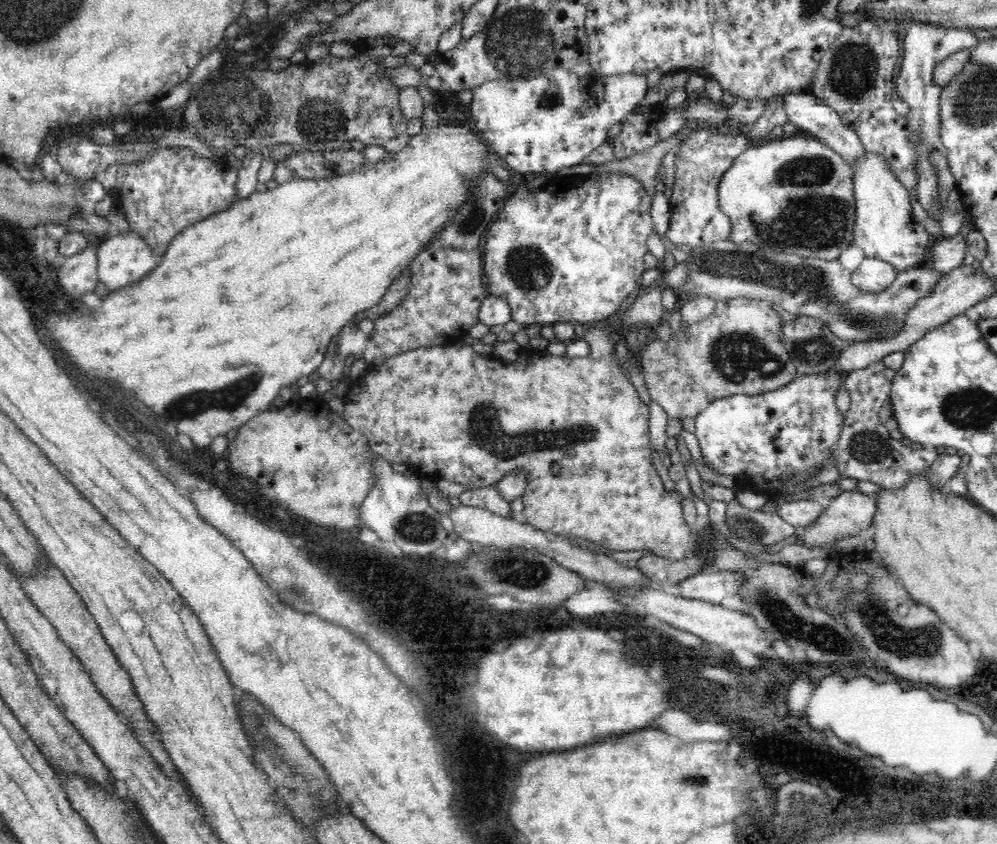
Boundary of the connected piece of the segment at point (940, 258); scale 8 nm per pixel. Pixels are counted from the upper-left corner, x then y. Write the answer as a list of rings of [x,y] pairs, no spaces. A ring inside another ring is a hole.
[[[955,234],[949,238],[940,237],[935,246],[931,246],[931,268],[945,274],[949,270],[964,264],[968,256],[968,237]]]

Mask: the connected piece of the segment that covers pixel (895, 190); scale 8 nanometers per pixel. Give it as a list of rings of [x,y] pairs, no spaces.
[[[868,153],[864,161],[853,166],[857,201],[853,243],[861,248],[866,258],[888,261],[896,272],[921,266],[928,258],[930,233],[914,219],[906,189],[896,181],[882,158]]]

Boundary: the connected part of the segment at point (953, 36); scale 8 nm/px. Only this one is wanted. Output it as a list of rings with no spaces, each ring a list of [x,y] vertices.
[[[911,23],[904,38],[904,56],[900,64],[900,72],[895,82],[895,95],[908,104],[910,112],[908,118],[914,135],[920,139],[922,151],[928,155],[930,165],[937,171],[938,189],[957,189],[957,182],[952,174],[947,160],[947,151],[942,143],[940,130],[939,96],[940,87],[933,80],[933,71],[936,64],[945,60],[950,54],[961,50],[972,50],[978,44],[974,32],[967,29],[944,28],[928,24]]]

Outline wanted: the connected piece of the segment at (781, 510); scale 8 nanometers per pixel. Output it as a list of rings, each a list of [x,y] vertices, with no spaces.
[[[801,499],[797,501],[780,501],[776,512],[797,531],[814,526],[820,516],[824,514],[824,506],[812,499]]]

